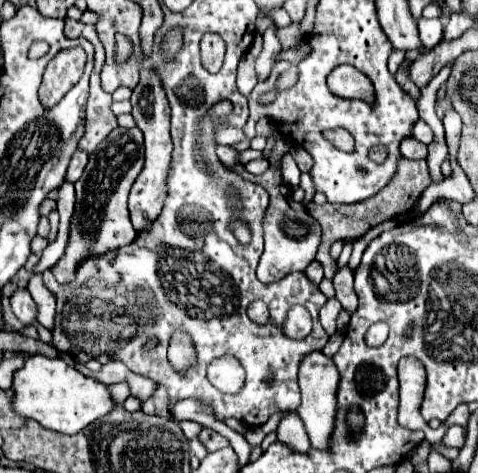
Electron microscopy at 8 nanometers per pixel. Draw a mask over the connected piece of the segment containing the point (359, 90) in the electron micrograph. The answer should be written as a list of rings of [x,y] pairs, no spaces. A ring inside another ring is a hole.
[[[348,64],[336,66],[328,74],[328,88],[336,96],[342,96],[342,98],[358,98],[358,100],[364,100],[368,104],[372,104],[376,100],[372,80]]]

